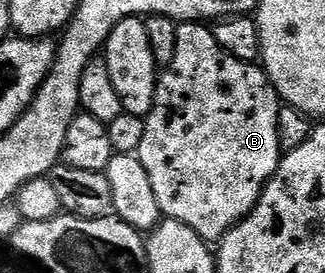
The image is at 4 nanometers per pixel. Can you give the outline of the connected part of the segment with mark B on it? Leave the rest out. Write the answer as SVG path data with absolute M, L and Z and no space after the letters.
M180 23L176 30L178 47L174 47L172 62L159 74L154 107L144 118L138 156L142 167L146 167L146 175L150 175L161 214L181 221L205 242L216 243L248 216L260 192L280 166L278 115L282 102L263 68L250 61L234 59L234 55L217 43L207 24Z

